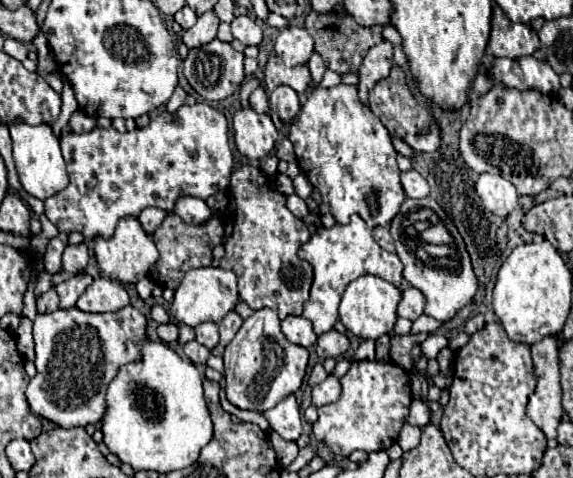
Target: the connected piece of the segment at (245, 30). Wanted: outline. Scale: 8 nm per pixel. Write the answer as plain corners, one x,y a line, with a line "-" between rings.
236,17
232,21
232,35
242,45
260,45
262,43
262,27
250,17

